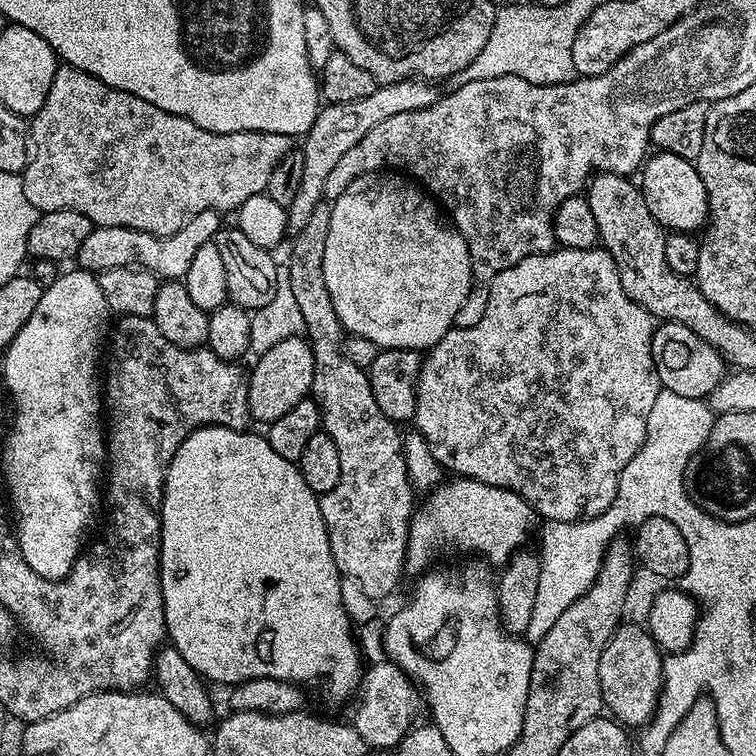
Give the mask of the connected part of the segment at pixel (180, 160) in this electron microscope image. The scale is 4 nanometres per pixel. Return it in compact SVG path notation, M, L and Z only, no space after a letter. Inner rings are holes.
M71 66L57 67L54 74L54 82L50 82L50 94L46 94L46 102L42 102L42 110L38 110L36 116L30 120L30 155L28 165L25 166L22 179L26 190L26 199L30 201L30 206L36 208L37 213L43 214L54 210L78 210L78 214L86 214L90 222L97 228L102 226L122 226L123 228L133 228L149 232L155 236L169 236L186 222L194 218L194 214L202 214L202 210L214 210L221 214L235 213L240 207L241 200L244 199L248 188L248 172L261 172L267 174L278 166L278 162L287 154L293 151L294 144L286 134L270 134L269 132L211 132L202 130L202 126L194 126L181 116L170 114L166 110L158 110L146 98L138 98L126 90L118 90L106 86L97 76L86 74L82 70Z

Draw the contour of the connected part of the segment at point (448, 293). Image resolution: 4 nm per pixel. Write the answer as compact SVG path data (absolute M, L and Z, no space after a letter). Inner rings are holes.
M366 172L363 176L354 178L354 182L350 182L350 186L346 186L346 190L342 190L340 197L331 201L330 207L332 210L330 231L326 233L326 254L322 254L322 274L326 274L326 290L330 290L330 302L334 304L334 314L338 314L338 322L344 328L345 333L349 337L369 339L380 350L385 348L411 348L413 350L433 348L454 327L458 310L462 310L462 302L466 302L474 283L470 250L460 231L445 217L445 221L440 217L441 209L427 191L421 190L411 179L400 174Z

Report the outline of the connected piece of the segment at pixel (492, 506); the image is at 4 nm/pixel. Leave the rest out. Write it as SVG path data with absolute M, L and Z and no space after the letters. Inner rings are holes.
M448 478L425 496L428 497L424 500L424 509L413 511L412 522L408 526L406 568L409 573L423 573L439 548L477 552L480 555L477 557L483 558L489 565L503 566L514 553L527 545L524 543L528 540L534 513L518 492L477 480Z

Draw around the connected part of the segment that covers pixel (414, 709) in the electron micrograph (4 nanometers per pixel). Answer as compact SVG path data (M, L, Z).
M383 662L363 673L358 691L355 693L356 709L352 712L350 723L362 734L369 749L395 749L400 739L417 723L420 708L422 712L422 693L417 685L397 664Z

